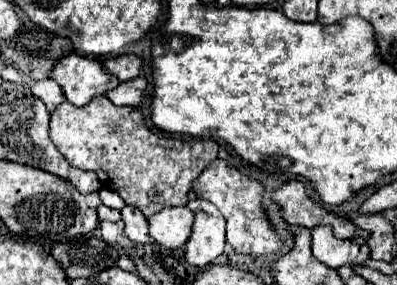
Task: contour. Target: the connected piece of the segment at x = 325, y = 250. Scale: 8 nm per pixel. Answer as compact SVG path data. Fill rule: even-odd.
M315 226L311 230L313 256L329 268L343 264L363 264L369 258L369 246L353 240L339 240L333 236L331 226Z

